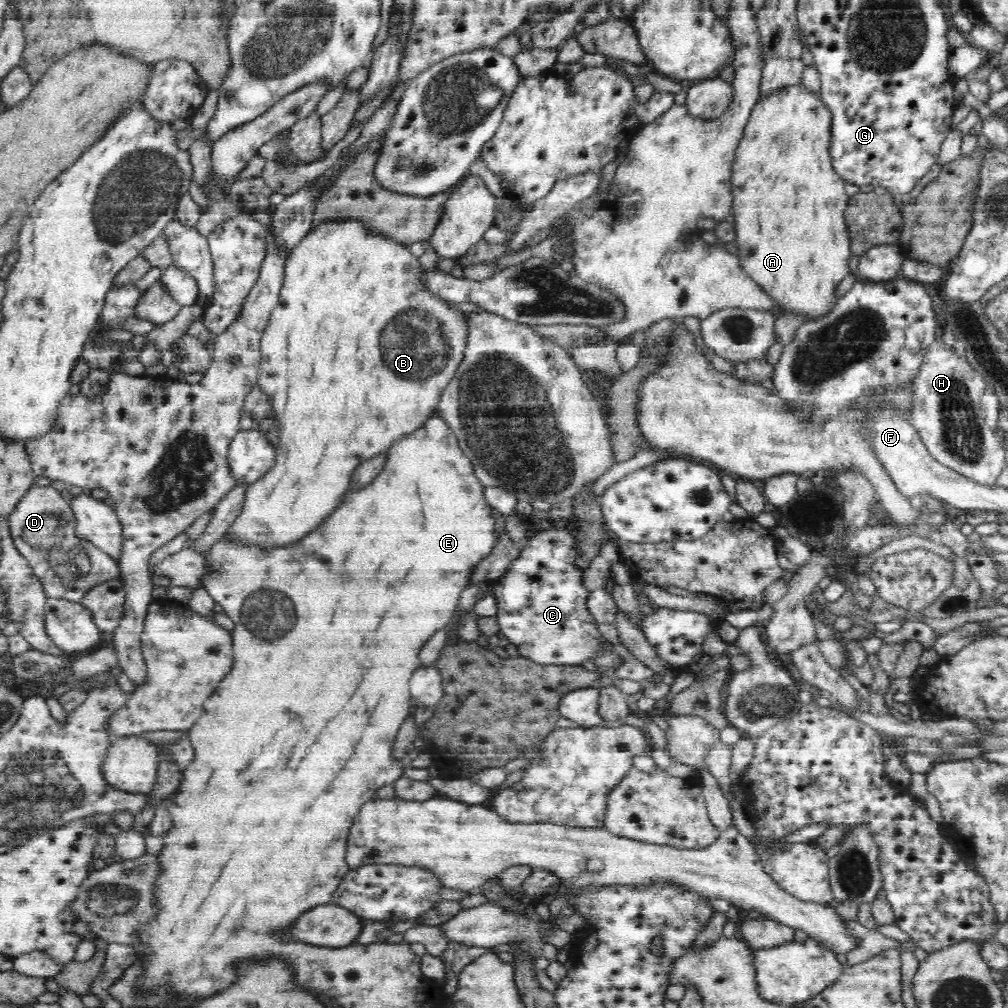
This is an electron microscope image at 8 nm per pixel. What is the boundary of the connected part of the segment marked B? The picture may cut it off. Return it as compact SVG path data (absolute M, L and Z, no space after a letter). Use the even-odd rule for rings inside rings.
M354 221L344 223L326 223L308 233L294 249L293 255L285 262L283 287L278 306L273 310L270 324L266 327L261 340L260 376L256 387L266 393L274 421L278 425L278 444L275 447L274 464L264 476L246 487L242 510L234 524L227 531L224 542L237 548L259 550L263 556L270 556L276 550L298 548L302 540L308 540L310 534L318 532L333 512L341 506L350 491L350 481L354 471L364 462L382 456L388 452L397 440L417 431L436 411L444 389L454 378L466 348L466 327L463 314L454 310L443 300L438 300L428 291L418 287L418 276L423 272L418 259L404 248L388 239L368 235L362 225Z

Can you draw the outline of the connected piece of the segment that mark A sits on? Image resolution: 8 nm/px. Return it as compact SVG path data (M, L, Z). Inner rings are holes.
M801 83L775 89L768 92L761 92L756 104L750 112L750 119L745 126L742 138L737 146L737 153L732 167L733 206L733 227L737 229L737 248L741 267L779 304L780 313L800 313L810 319L826 313L833 307L836 301L834 292L838 283L850 274L848 258L851 255L849 232L845 223L845 208L849 203L849 196L846 195L845 185L847 184L838 172L834 170L833 158L831 155L831 138L834 124L834 114L826 107L818 92L806 89Z

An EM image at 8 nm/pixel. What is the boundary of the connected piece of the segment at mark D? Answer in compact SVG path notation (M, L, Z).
M33 484L8 515L10 531L20 554L28 560L34 576L49 598L80 603L98 584L120 579L116 560L75 536L75 518L68 501L51 486Z

